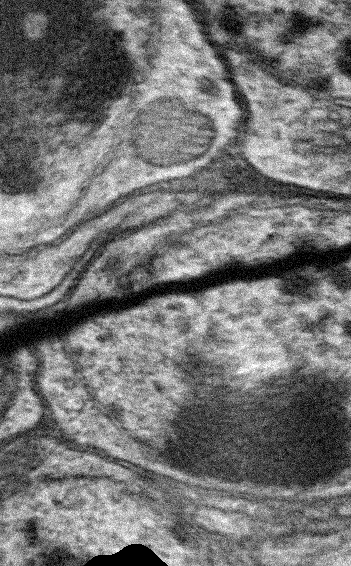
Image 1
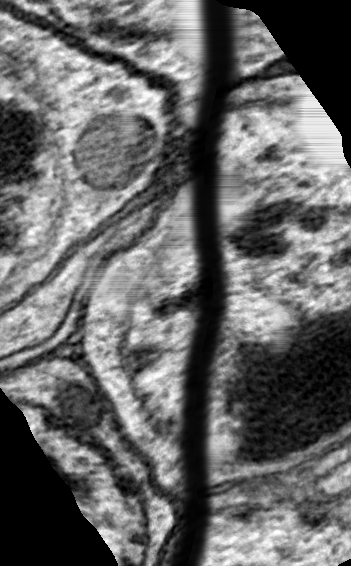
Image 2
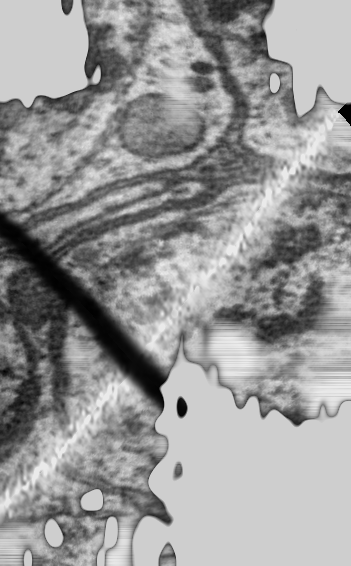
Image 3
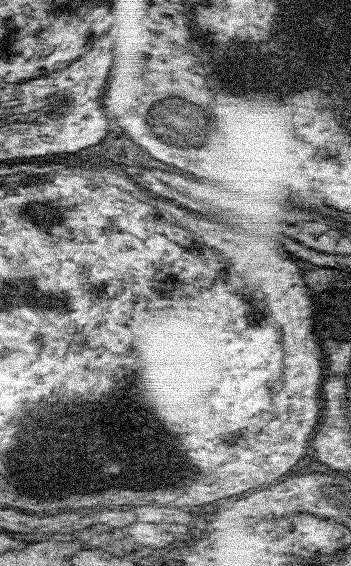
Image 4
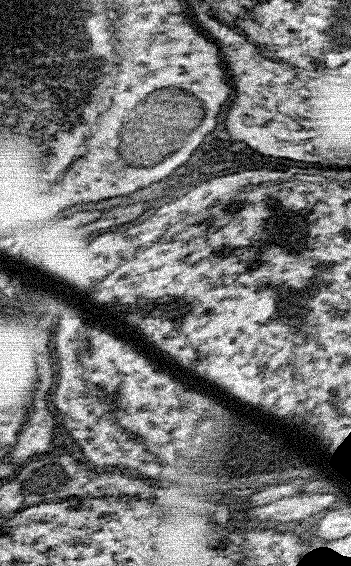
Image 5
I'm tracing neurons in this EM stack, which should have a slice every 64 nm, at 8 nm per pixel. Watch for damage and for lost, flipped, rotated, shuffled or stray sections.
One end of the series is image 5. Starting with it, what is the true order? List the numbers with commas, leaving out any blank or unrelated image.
5, 2, 1, 3, 4

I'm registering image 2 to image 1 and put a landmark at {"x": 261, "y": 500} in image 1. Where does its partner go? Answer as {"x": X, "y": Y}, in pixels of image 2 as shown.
{"x": 347, "y": 441}

